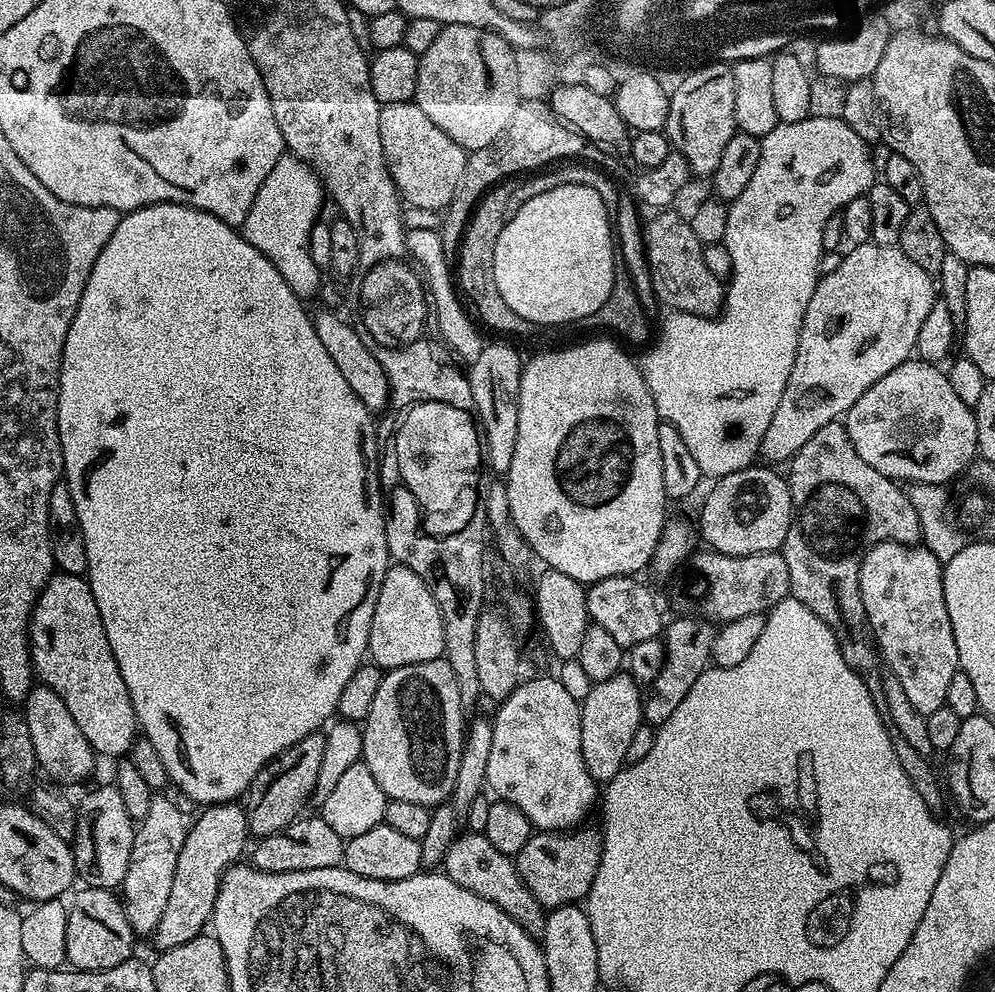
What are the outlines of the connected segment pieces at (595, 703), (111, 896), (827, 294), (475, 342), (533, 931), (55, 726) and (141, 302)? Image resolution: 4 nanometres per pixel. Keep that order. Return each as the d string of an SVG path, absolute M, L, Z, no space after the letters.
M621 674L614 678L606 678L606 682L598 682L589 687L589 692L582 696L580 706L580 729L582 730L582 762L586 762L586 770L598 782L613 780L626 764L626 749L634 738L634 730L638 730L644 720L644 696L641 685L631 676Z
M81 887L81 892L67 905L66 961L77 972L110 970L118 962L133 959L134 933L121 897L107 888Z
M869 242L849 247L847 250L849 252L845 251L842 255L841 265L833 273L821 275L816 281L816 289L810 298L810 306L806 306L806 314L802 318L800 327L798 350L794 354L794 366L790 370L790 378L786 378L786 390L782 390L782 402L778 402L778 410L774 410L774 418L770 426L766 426L766 434L760 438L759 455L765 456L768 459L765 461L769 465L780 466L783 460L784 463L791 461L799 448L806 446L806 442L810 442L810 438L814 438L814 434L822 430L822 426L835 424L847 416L850 406L854 406L854 402L858 402L858 398L862 398L862 394L866 394L866 390L870 390L870 386L874 386L878 378L886 378L890 370L902 366L902 362L909 360L916 350L918 329L922 326L922 322L926 322L926 314L930 314L930 310L938 302L938 284L933 273L922 270L922 266L917 266L915 262L910 262L910 258L906 258L906 254L901 252L899 247L880 248L877 244Z
M407 230L406 235L408 237L408 251L411 259L417 265L422 266L423 275L426 277L426 287L430 293L430 300L434 305L436 314L436 325L440 327L440 335L445 345L455 355L457 352L464 359L464 362L471 362L474 358L478 358L478 354L482 354L486 340L485 337L480 337L481 329L474 323L473 317L469 313L469 317L464 313L465 305L454 287L453 273L452 276L448 273L449 261L442 250L442 238L439 232L434 230Z
M461 831L450 846L450 850L446 850L442 871L454 882L470 886L472 891L478 893L479 896L494 902L494 906L502 909L504 915L509 916L515 924L522 926L529 936L543 937L548 912L540 905L538 898L534 898L526 882L522 882L516 869L515 859L502 854L502 850L497 850L484 833Z
M41 687L33 690L22 706L24 721L32 733L31 740L34 742L34 754L37 765L44 768L56 780L84 780L92 772L92 767L98 763L97 757L92 751L90 742L78 730L78 722L74 722L74 714L66 710L66 702L54 694L54 690Z
M151 204L123 213L114 234L110 234L110 242L102 246L102 254L98 254L90 270L90 278L82 290L82 298L78 302L74 322L70 322L68 327L62 350L58 390L58 438L64 459L62 480L70 490L70 498L74 498L74 510L78 510L78 522L82 526L82 538L86 542L86 579L92 587L94 602L98 602L98 614L102 614L102 626L106 630L114 662L122 674L122 682L126 682L126 690L130 690L130 702L134 702L134 714L143 739L154 742L154 750L158 750L158 755L166 766L169 781L173 785L177 784L190 799L197 800L200 806L239 801L247 793L254 778L275 756L294 746L294 742L306 738L306 734L323 729L333 719L338 698L342 698L346 682L350 682L354 670L358 670L365 659L370 622L374 618L374 602L378 602L382 578L390 567L384 529L386 504L382 499L380 487L376 428L372 425L373 413L361 402L358 394L350 390L346 378L342 378L342 373L338 371L338 366L334 366L334 358L330 358L326 346L322 346L322 338L318 338L316 327L312 325L312 316L304 309L304 304L305 301L294 294L286 278L282 278L282 274L274 270L272 263L261 252L254 250L254 246L250 246L250 242L246 242L244 235L233 225L222 222L214 214L185 204Z

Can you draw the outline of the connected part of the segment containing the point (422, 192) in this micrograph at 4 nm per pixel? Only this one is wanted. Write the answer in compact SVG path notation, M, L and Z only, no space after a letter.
M412 100L381 107L378 130L390 178L394 178L400 199L408 208L431 212L447 209L462 182L469 153L450 134L442 134Z

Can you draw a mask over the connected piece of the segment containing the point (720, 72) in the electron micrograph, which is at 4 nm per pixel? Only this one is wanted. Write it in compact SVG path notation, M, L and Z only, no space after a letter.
M718 63L693 68L681 76L684 77L681 78L680 85L676 89L673 87L668 97L668 113L662 131L667 136L669 145L684 155L693 177L708 178L722 159L726 142L730 142L730 138L738 131L734 118L734 74L729 75L723 64Z

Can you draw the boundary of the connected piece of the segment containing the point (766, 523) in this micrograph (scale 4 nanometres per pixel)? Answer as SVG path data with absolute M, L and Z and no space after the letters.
M747 466L742 470L738 470L729 476L721 476L715 481L716 484L708 492L708 497L704 500L704 505L700 508L700 528L698 524L698 532L704 535L704 540L709 549L714 552L721 552L727 556L745 556L746 554L766 554L767 552L779 552L784 547L784 539L786 538L786 530L790 530L790 518L792 517L792 503L790 502L790 490L788 489L787 479L783 475L779 476L777 469L772 466L763 466L764 468L754 468L755 466Z

